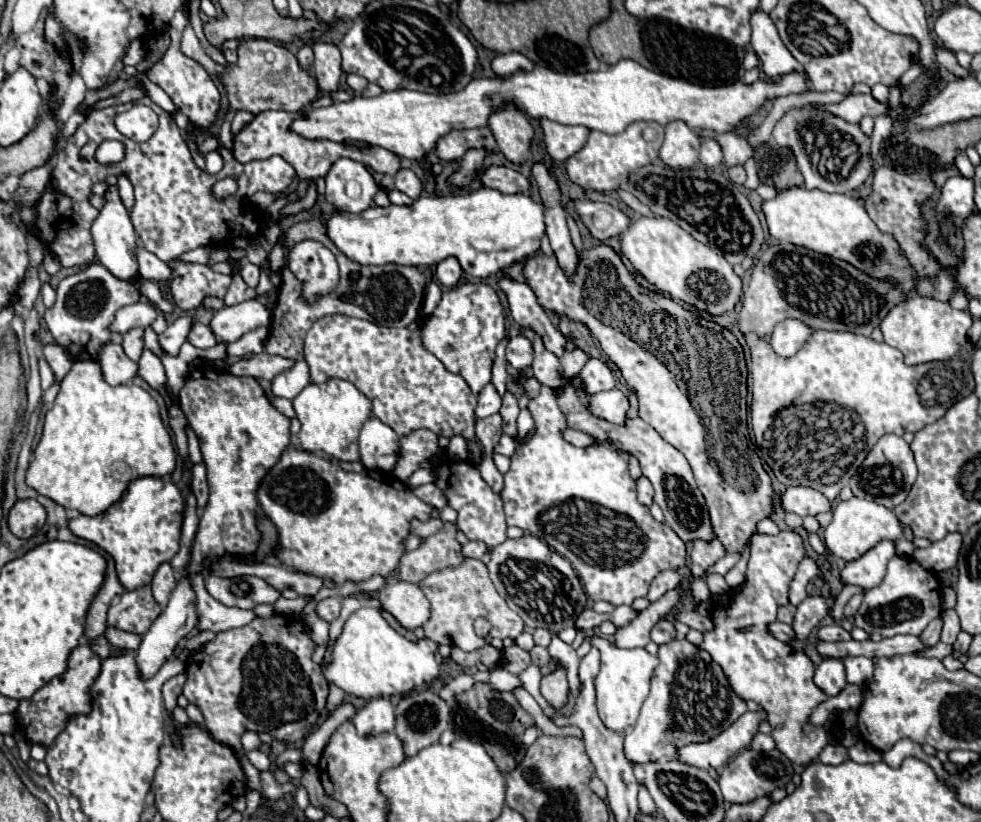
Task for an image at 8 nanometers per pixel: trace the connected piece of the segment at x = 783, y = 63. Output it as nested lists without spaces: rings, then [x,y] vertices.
[[[760,8],[754,10],[750,16],[750,26],[752,26],[750,44],[758,54],[762,70],[768,78],[778,78],[788,72],[804,72],[800,64],[796,64],[796,60],[788,56],[788,48],[784,48],[776,32],[776,26],[766,12],[762,12]]]

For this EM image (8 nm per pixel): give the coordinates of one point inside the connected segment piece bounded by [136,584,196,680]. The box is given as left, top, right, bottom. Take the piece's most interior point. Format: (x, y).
(179, 617)

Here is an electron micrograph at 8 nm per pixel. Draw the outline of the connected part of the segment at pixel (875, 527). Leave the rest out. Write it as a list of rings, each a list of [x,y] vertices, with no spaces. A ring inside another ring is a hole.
[[[852,498],[846,502],[838,502],[834,506],[832,514],[834,514],[832,522],[822,532],[824,544],[830,548],[830,552],[836,558],[842,558],[844,562],[856,560],[858,556],[862,556],[866,550],[870,550],[872,546],[876,546],[884,538],[894,540],[894,542],[898,542],[902,538],[902,528],[900,528],[898,518],[894,516],[892,510],[888,510],[880,504],[872,504],[868,500]]]

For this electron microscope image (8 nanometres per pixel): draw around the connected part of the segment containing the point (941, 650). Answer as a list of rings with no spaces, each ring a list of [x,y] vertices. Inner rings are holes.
[[[938,642],[936,646],[928,648],[928,652],[920,652],[920,654],[922,654],[922,656],[928,656],[928,658],[938,658],[938,660],[942,660],[944,656],[950,656],[950,654],[954,654],[954,648],[952,648],[950,644]]]

